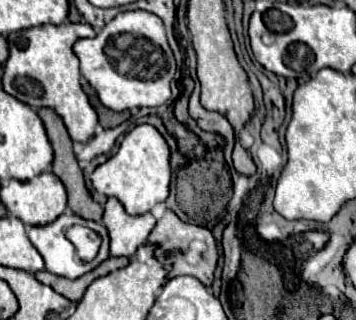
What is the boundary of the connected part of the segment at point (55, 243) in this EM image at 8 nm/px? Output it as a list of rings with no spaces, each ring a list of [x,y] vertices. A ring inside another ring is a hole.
[[[72,211],[62,213],[56,221],[48,223],[48,225],[32,225],[32,227],[28,227],[28,237],[30,237],[32,245],[34,245],[34,247],[40,251],[40,255],[44,257],[46,271],[50,271],[50,273],[54,273],[54,275],[68,277],[68,279],[76,279],[76,277],[80,277],[80,275],[84,275],[84,273],[88,273],[88,271],[92,271],[92,269],[94,269],[94,267],[98,267],[104,259],[108,259],[108,257],[110,257],[110,253],[108,253],[108,233],[106,233],[106,227],[104,227],[104,225],[100,225],[100,223],[94,223],[94,221],[86,221],[86,219],[78,217],[78,215],[76,215],[76,213],[72,213]],[[72,225],[84,225],[84,227],[90,227],[90,229],[94,229],[94,231],[102,237],[102,245],[100,245],[98,255],[96,255],[92,261],[88,261],[88,263],[84,263],[84,261],[80,261],[80,259],[78,259],[74,245],[72,245],[72,243],[70,243],[70,239],[64,235],[64,233],[68,231],[68,227],[72,227]]]

